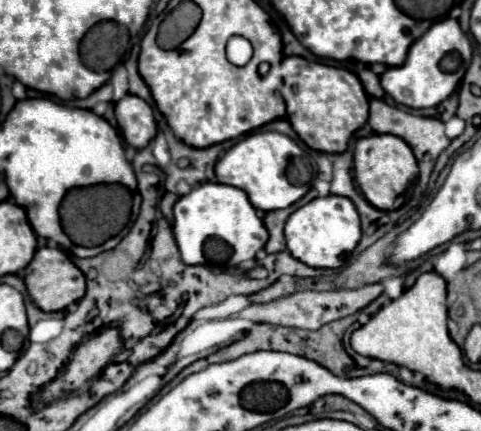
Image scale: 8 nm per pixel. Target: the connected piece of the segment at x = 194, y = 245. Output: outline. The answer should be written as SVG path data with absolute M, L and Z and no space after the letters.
M201 183L183 195L175 207L173 233L181 251L181 259L187 265L217 265L237 267L241 261L253 259L259 249L265 247L269 235L259 219L255 207L249 203L245 191L223 183Z

